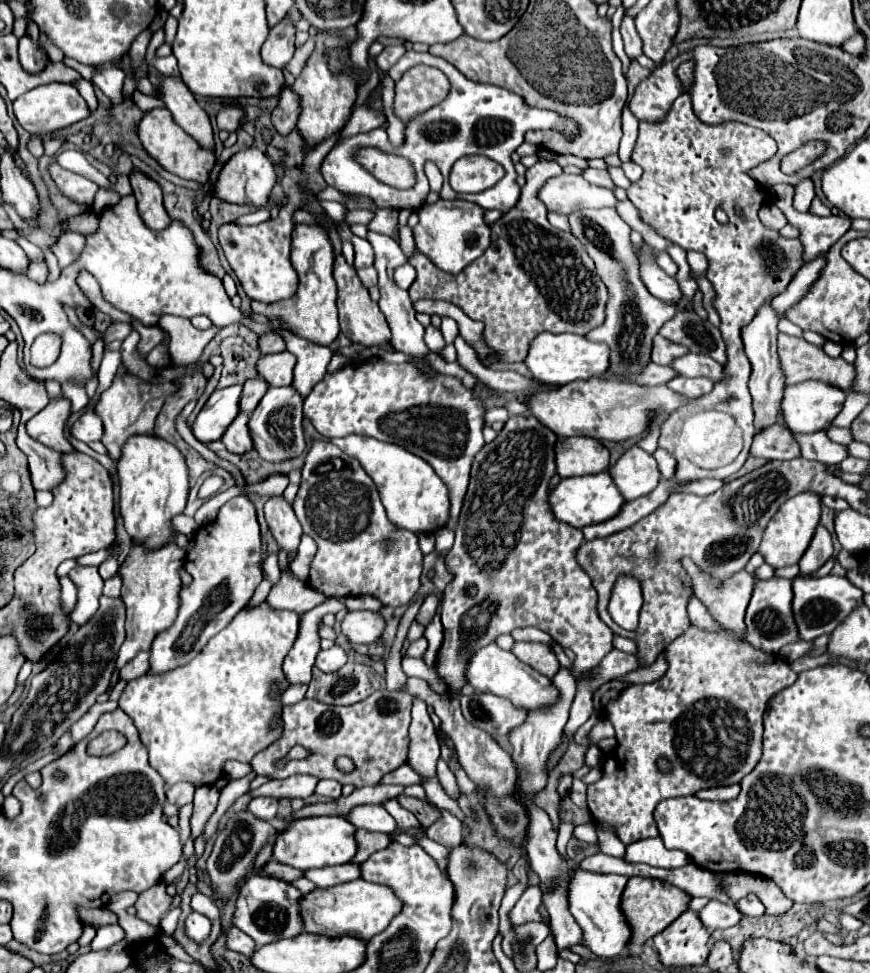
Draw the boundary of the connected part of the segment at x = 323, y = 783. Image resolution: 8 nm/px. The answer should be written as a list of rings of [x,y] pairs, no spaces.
[[[322,779],[318,782],[315,793],[331,799],[338,799],[342,795],[342,785],[335,780]]]

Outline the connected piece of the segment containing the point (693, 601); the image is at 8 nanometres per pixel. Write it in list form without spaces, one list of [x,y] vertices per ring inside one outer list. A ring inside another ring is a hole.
[[[693,596],[690,598],[687,610],[691,625],[710,632],[720,630],[718,623],[712,618],[697,597]]]

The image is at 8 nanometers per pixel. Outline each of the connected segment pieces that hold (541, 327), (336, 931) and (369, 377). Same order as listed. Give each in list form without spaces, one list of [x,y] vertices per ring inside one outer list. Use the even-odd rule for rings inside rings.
[[[536,162],[534,166],[530,166],[526,170],[526,184],[522,186],[518,204],[510,212],[502,214],[502,218],[490,226],[490,230],[492,230],[490,248],[482,254],[482,258],[474,260],[474,264],[468,264],[460,274],[454,276],[454,274],[442,272],[418,250],[414,250],[414,254],[410,256],[410,264],[418,272],[416,282],[410,286],[410,298],[414,302],[424,300],[424,298],[446,300],[446,302],[452,302],[458,308],[462,308],[462,312],[468,318],[484,322],[484,340],[488,342],[488,346],[492,346],[494,350],[500,352],[502,362],[524,360],[530,340],[534,340],[534,336],[538,336],[540,332],[554,332],[554,334],[572,332],[572,334],[584,336],[586,332],[590,332],[592,328],[596,328],[598,324],[604,322],[608,290],[606,290],[604,282],[600,280],[600,276],[596,274],[594,262],[590,260],[590,256],[586,254],[582,244],[570,232],[562,232],[562,230],[550,226],[550,222],[546,218],[546,208],[538,200],[538,188],[542,188],[542,184],[548,178],[558,176],[558,174],[562,174],[562,168],[556,162]],[[530,252],[542,252],[542,258],[534,260],[532,266],[530,266]]]
[[[362,878],[338,884],[332,888],[316,888],[310,894],[302,896],[302,920],[306,932],[322,934],[322,936],[356,936],[362,940],[370,940],[380,934],[392,918],[402,910],[402,900],[394,894],[392,888],[366,882]]]
[[[380,360],[352,362],[332,374],[326,374],[304,400],[304,416],[312,420],[314,428],[324,438],[362,434],[384,442],[394,442],[406,448],[408,452],[424,458],[450,490],[450,524],[446,524],[446,528],[450,530],[454,530],[462,508],[472,460],[476,452],[484,446],[482,438],[482,430],[486,426],[484,414],[486,414],[484,402],[474,394],[474,390],[466,388],[458,378],[444,376],[438,372],[426,376],[422,370],[418,370],[412,364],[388,364]]]

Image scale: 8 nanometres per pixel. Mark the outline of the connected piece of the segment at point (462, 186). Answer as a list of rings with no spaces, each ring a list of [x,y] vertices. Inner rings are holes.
[[[464,156],[450,170],[450,186],[456,192],[482,192],[504,176],[504,168],[486,156]]]

